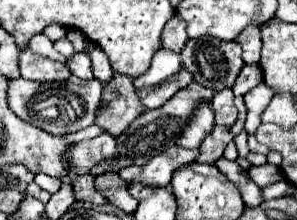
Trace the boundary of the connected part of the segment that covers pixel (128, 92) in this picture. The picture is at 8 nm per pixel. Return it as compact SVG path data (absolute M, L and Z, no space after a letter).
M114 73L112 81L102 85L104 101L100 103L94 123L106 133L112 133L112 137L118 137L144 111L144 105L140 103L136 89L126 75Z

